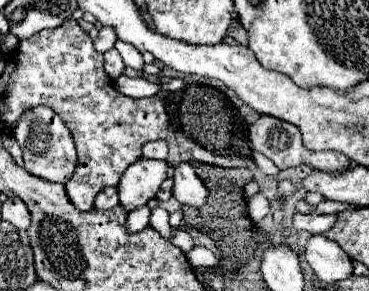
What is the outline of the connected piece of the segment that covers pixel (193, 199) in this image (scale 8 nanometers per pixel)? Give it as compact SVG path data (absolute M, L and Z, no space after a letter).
M179 163L175 167L175 175L173 175L173 197L181 203L181 205L193 205L193 207L201 207L205 203L207 197L207 189L201 181L195 181L195 169L191 163Z

